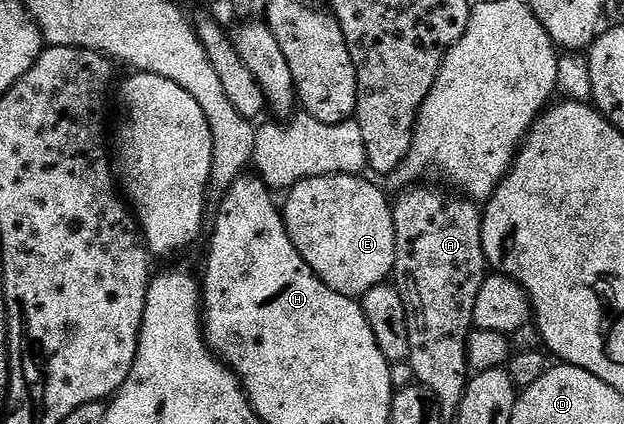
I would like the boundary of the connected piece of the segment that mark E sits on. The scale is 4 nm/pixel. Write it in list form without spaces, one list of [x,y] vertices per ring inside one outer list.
[[[345,175],[345,181],[339,181],[339,185],[343,185],[345,191],[339,191],[339,213],[331,215],[331,221],[337,223],[337,229],[331,227],[331,247],[319,247],[319,251],[305,251],[301,253],[301,257],[307,262],[309,269],[313,269],[316,277],[325,285],[329,285],[329,289],[342,295],[361,297],[369,289],[386,284],[395,270],[395,222],[391,216],[393,203],[390,198],[387,200],[382,189],[374,187],[367,177],[349,181],[349,175]]]

